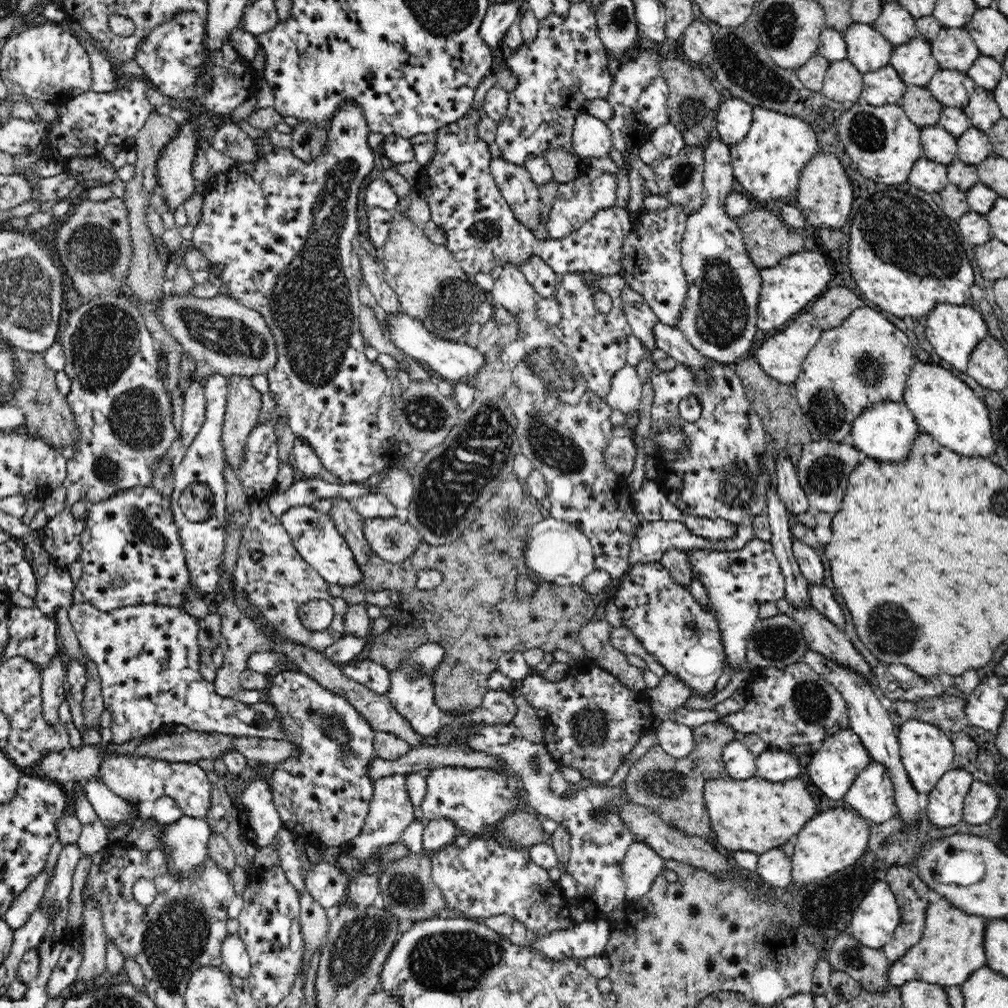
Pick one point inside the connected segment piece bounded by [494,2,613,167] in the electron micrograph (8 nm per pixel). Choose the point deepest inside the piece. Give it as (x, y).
(565, 66)

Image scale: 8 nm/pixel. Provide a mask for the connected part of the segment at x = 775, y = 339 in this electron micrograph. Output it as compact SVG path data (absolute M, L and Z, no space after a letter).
M806 312L787 323L782 330L767 337L753 354L764 373L784 384L796 382L801 373L802 363L814 345L818 342L823 328L812 312Z

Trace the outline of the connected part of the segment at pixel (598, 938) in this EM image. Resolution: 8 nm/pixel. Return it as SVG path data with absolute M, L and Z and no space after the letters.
M578 918L566 930L554 930L533 942L531 947L550 960L570 957L588 960L590 956L604 954L609 938L608 920L585 921Z

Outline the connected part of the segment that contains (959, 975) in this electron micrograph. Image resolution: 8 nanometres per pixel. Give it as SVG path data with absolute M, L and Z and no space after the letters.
M945 898L930 903L926 909L922 938L902 958L889 962L886 977L889 984L901 987L916 980L926 984L960 986L979 968L987 966L984 948L985 917L965 913Z

